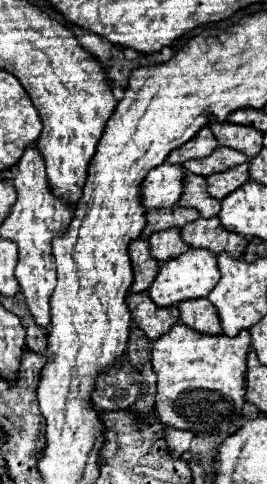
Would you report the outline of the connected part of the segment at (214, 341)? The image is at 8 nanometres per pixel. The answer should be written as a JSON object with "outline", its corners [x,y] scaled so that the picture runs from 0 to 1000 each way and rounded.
{"outline":[[[659,665],[622,690],[607,690],[569,711],[569,764],[592,781],[584,789],[584,860],[614,880],[644,880],[667,888],[712,888],[727,897],[779,897],[831,876],[869,876],[899,864],[906,839],[914,839],[914,814],[921,814],[921,731],[936,719],[936,690],[929,682],[906,682],[891,694],[854,698],[839,690],[824,694],[779,694],[749,690],[719,678],[704,678],[682,665]]]}

